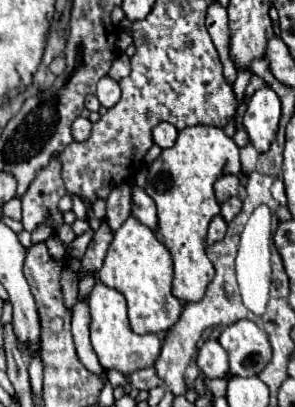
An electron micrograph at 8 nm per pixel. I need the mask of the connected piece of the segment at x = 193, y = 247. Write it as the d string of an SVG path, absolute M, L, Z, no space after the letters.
M188 126L178 132L176 144L162 150L148 170L146 194L156 202L158 228L156 238L168 248L174 262L172 294L182 302L198 302L214 276L214 266L206 256L204 238L210 220L220 214L220 204L214 196L214 182L224 174L240 172L240 150L222 128Z

